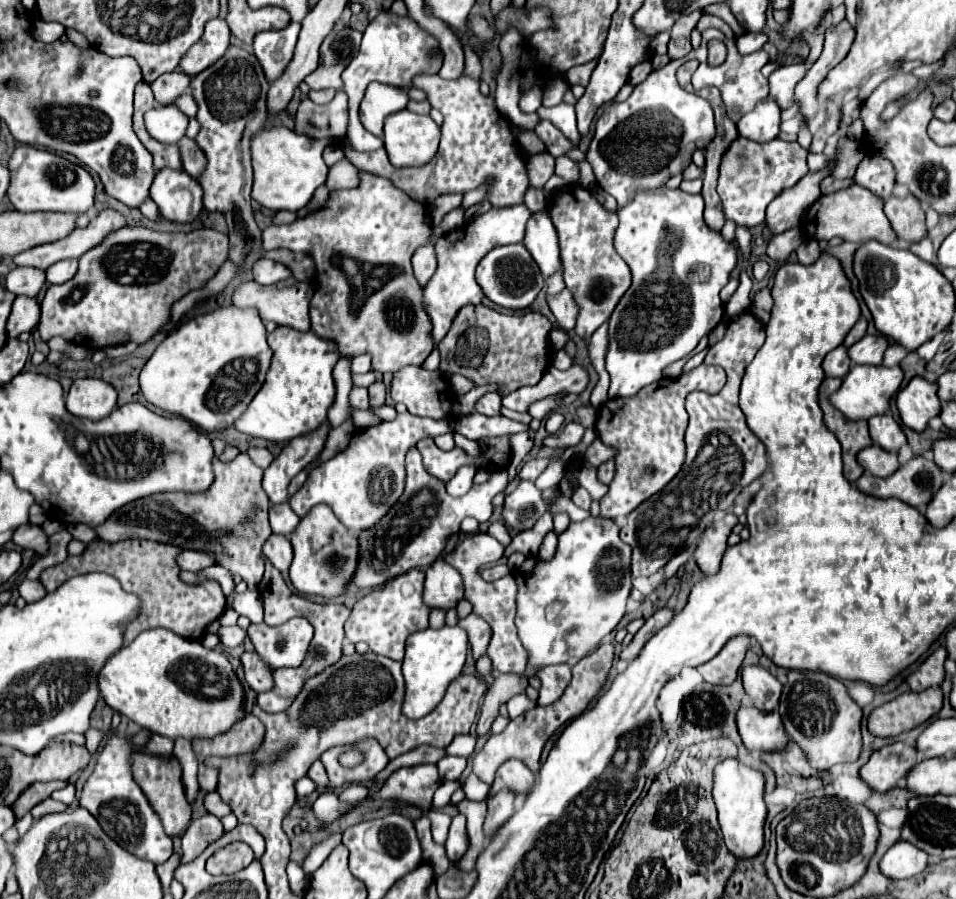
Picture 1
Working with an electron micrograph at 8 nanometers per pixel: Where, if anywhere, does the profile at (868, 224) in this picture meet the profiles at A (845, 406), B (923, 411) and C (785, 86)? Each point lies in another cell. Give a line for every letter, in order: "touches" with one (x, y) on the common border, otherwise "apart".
A: apart
B: apart
C: apart

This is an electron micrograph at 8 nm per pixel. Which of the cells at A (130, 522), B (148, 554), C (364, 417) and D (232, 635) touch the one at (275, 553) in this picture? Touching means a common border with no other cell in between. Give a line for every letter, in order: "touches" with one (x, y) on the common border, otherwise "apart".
A: touches (264, 544)
B: apart
C: apart
D: apart

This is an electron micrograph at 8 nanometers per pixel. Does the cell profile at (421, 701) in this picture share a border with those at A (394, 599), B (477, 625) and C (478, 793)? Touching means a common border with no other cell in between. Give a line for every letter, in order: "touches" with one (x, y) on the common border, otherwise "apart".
A: touches (406, 640)
B: touches (466, 633)
C: apart

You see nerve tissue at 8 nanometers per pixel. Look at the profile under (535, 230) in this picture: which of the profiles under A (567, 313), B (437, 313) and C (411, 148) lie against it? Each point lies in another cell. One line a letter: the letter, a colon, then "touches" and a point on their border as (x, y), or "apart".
A: apart
B: touches (525, 227)
C: apart

